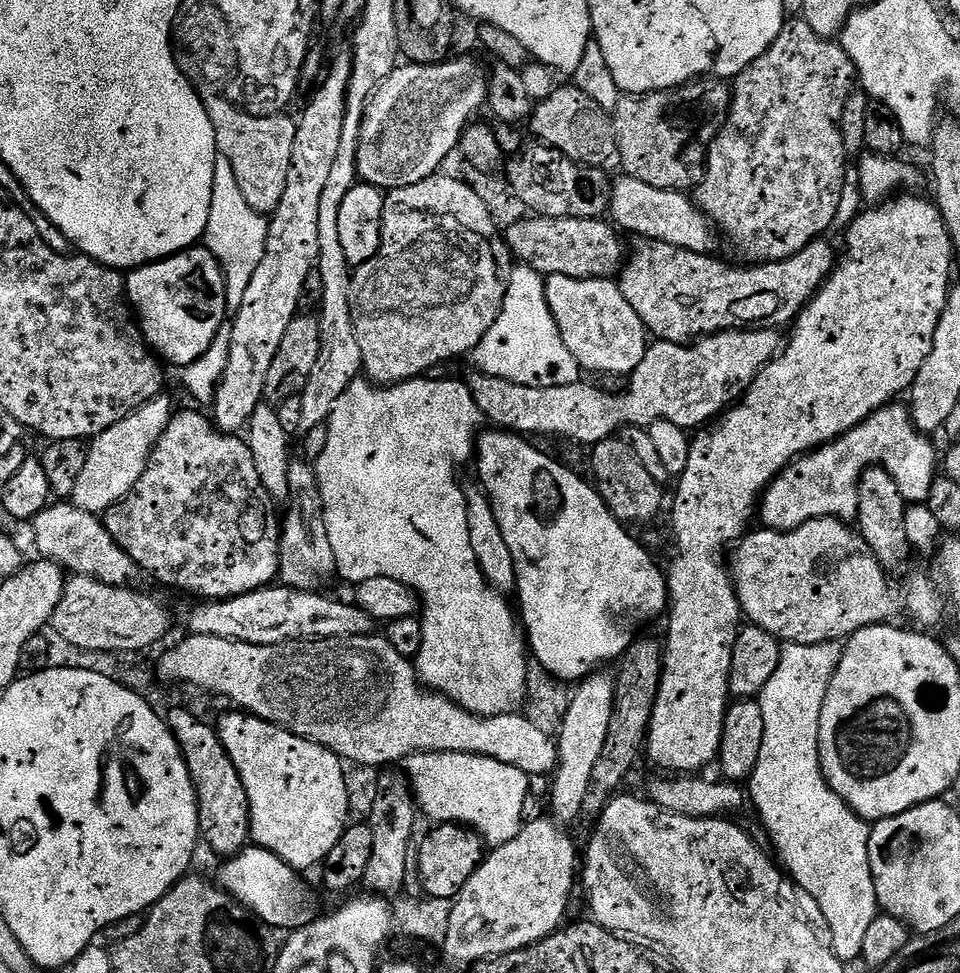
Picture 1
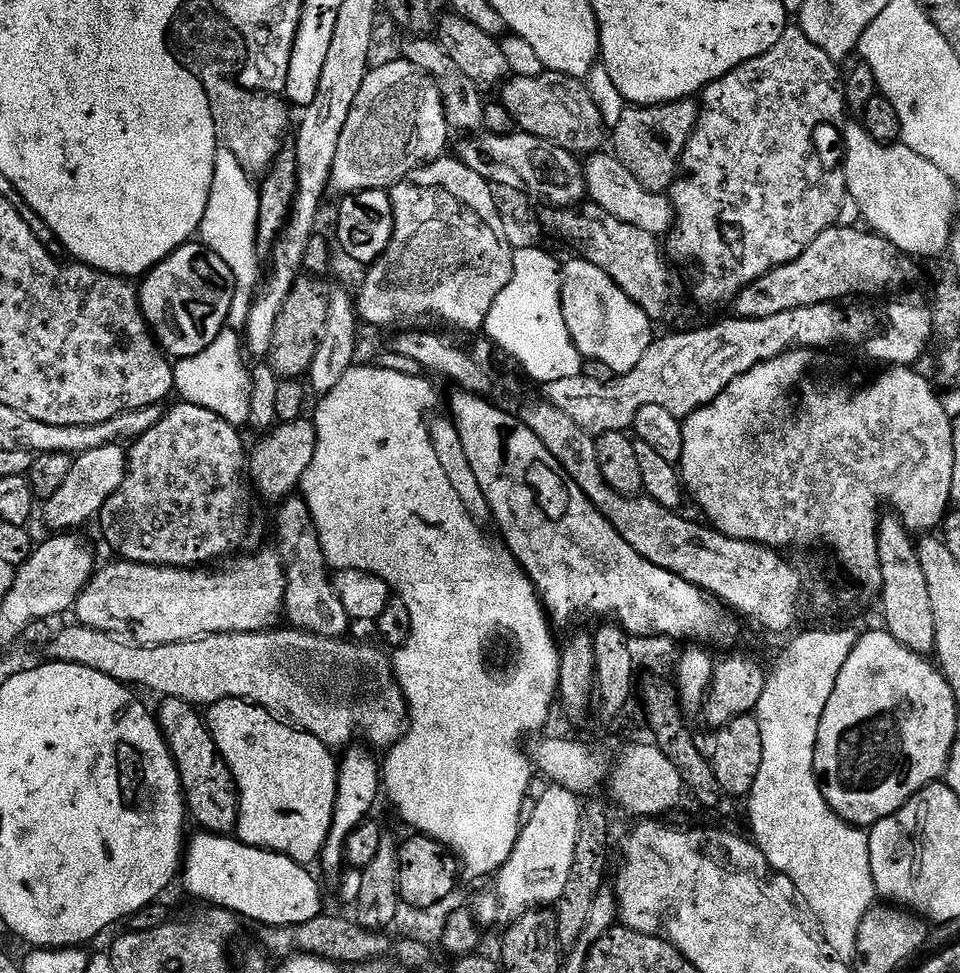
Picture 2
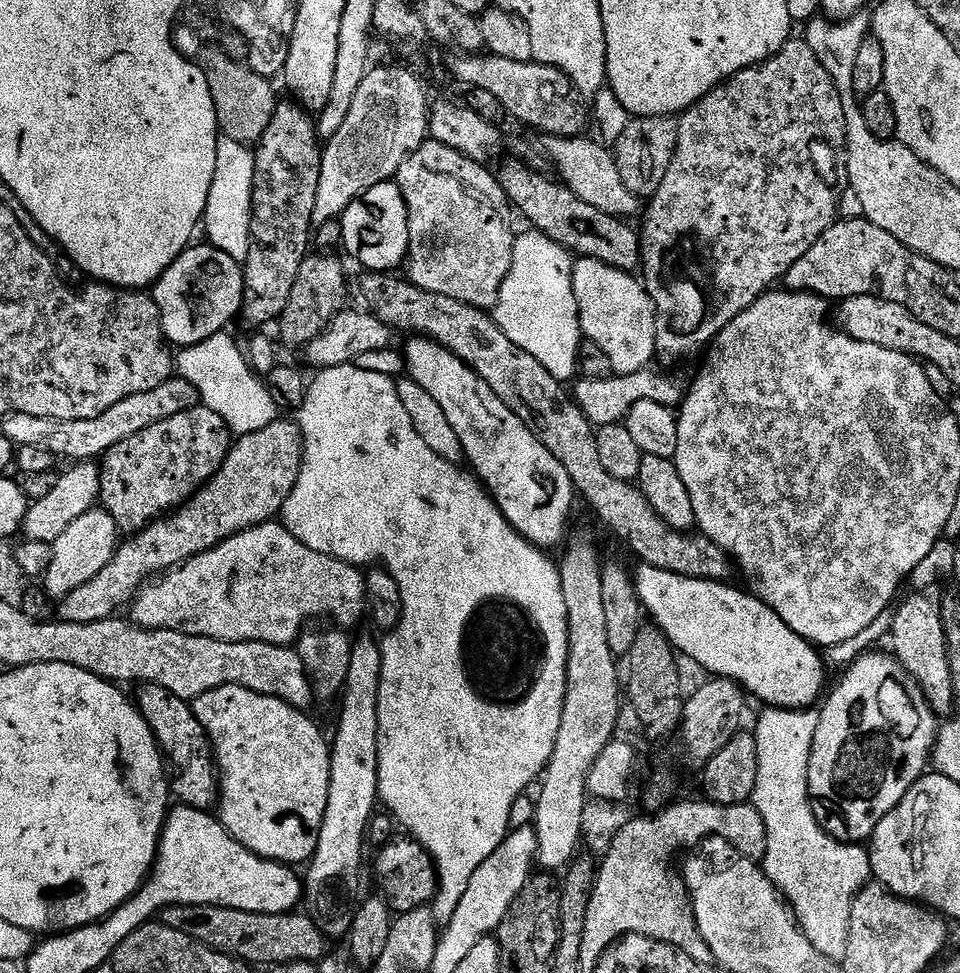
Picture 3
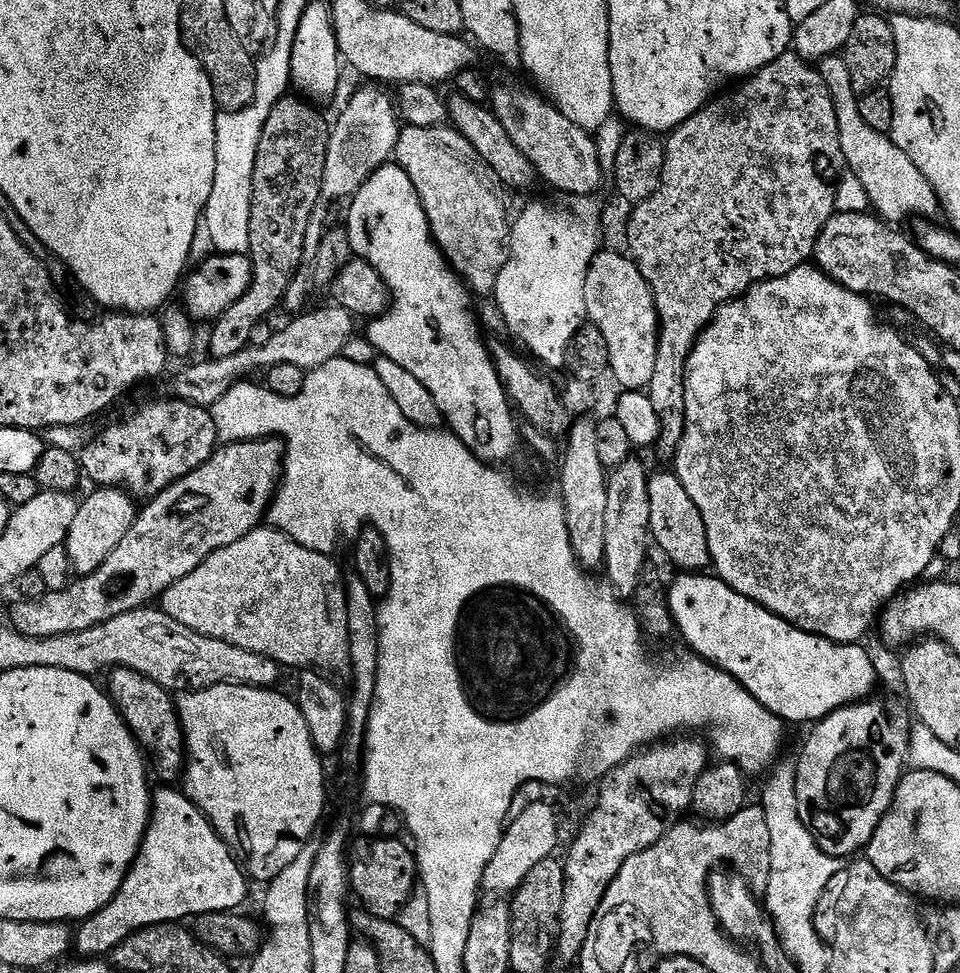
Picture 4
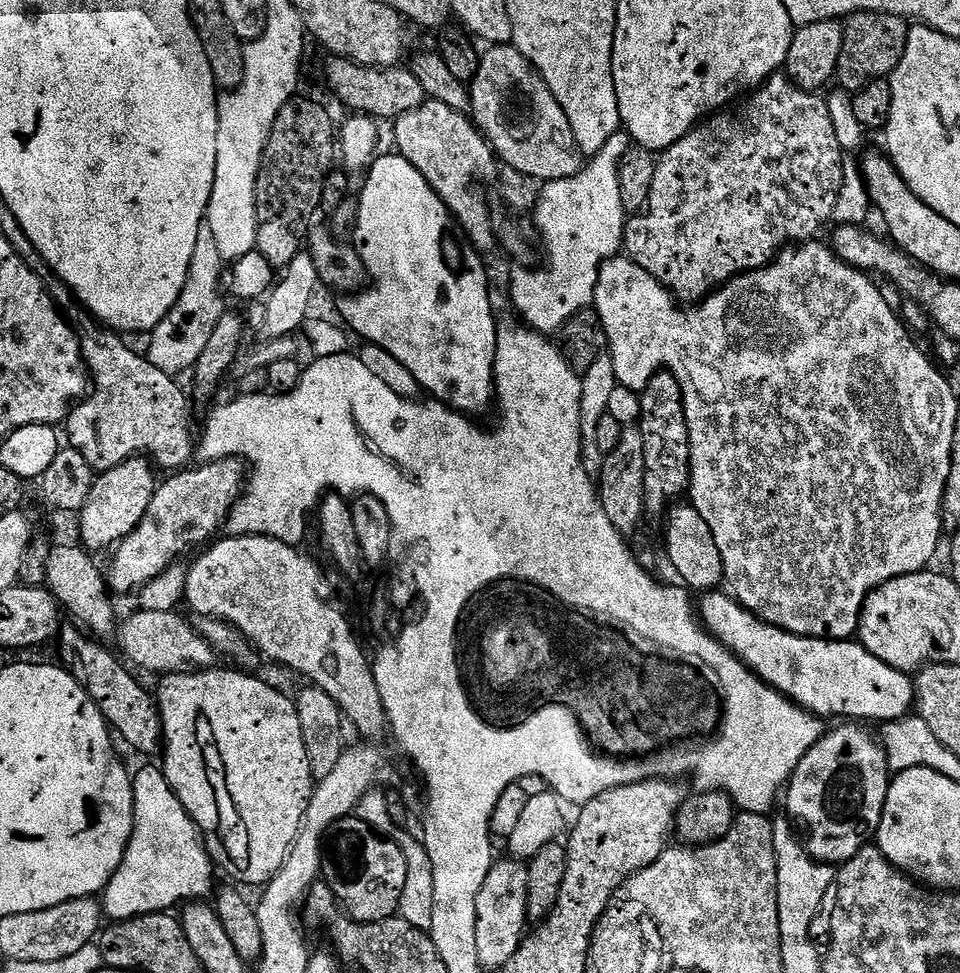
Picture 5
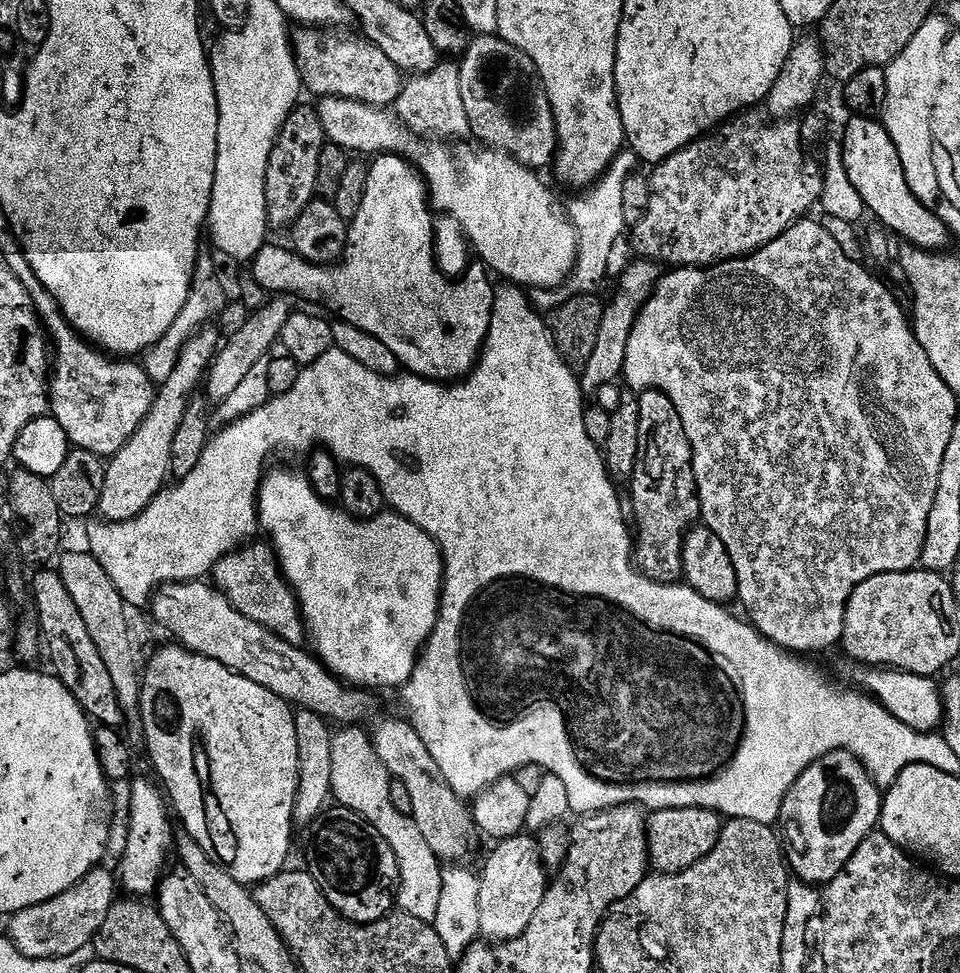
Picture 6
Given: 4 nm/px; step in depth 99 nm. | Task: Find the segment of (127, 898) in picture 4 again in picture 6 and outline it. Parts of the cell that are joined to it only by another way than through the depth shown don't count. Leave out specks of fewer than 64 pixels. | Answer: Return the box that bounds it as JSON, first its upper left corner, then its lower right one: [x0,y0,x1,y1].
[118,779,174,898]

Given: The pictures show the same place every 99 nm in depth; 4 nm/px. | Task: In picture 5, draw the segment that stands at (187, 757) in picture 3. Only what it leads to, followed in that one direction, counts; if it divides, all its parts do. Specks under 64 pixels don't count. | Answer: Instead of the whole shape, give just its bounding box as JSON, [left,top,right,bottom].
[58,626,164,758]

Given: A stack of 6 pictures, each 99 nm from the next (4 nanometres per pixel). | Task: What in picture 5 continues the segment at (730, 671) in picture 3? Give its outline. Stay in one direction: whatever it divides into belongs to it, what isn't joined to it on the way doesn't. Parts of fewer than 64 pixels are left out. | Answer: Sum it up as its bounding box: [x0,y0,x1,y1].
[698,590,915,720]

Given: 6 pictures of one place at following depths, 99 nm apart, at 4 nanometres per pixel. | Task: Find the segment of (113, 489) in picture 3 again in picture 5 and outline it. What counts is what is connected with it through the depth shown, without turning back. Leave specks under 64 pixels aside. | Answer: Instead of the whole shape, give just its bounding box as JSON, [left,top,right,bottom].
[67,323,198,474]

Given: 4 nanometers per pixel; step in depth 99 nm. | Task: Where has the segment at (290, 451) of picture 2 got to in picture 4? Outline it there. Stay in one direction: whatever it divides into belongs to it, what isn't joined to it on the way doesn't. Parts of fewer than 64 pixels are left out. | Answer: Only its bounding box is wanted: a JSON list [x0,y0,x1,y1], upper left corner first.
[10,438,284,638]

